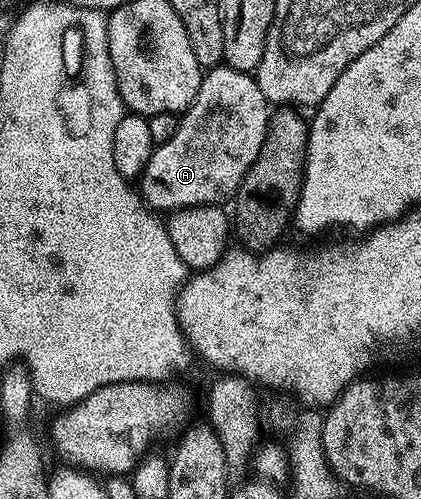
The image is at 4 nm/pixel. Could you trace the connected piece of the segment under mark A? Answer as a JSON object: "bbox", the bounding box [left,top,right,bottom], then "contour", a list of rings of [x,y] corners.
{"bbox":[137,65,271,213],"contour":[[[226,65],[210,68],[197,89],[197,97],[191,102],[191,106],[182,112],[177,133],[173,133],[169,141],[156,146],[143,174],[138,176],[137,187],[144,204],[152,212],[170,213],[183,207],[219,205],[224,202],[222,199],[230,200],[238,191],[245,173],[249,173],[249,165],[253,165],[257,153],[261,151],[271,117],[267,98],[261,93],[254,74]]]}

